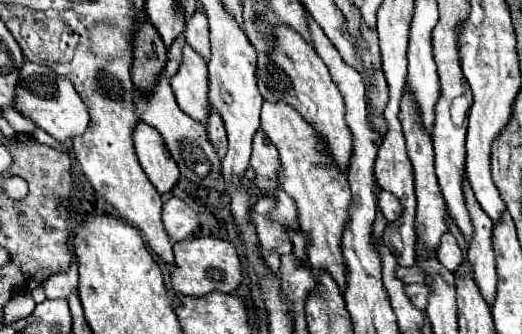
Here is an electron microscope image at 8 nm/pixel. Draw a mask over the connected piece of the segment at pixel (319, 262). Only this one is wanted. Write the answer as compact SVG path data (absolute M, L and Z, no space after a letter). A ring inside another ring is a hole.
M265 101L261 109L261 129L267 133L267 137L273 141L273 145L279 151L279 159L283 167L281 187L297 205L299 227L303 229L303 233L311 237L307 251L313 271L317 271L317 275L323 269L329 271L329 275L337 281L339 289L343 291L347 281L345 281L345 265L341 255L341 233L349 219L347 207L351 203L347 177L341 173L331 153L325 153L327 145L323 137L299 115L297 109L283 103L275 105Z

